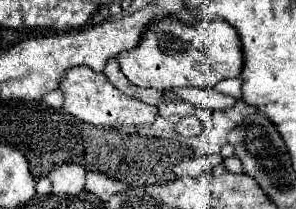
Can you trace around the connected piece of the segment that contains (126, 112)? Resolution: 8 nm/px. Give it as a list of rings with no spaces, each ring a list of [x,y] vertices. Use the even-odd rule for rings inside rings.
[[[76,66],[66,72],[66,78],[60,84],[60,90],[64,92],[64,110],[72,116],[76,116],[82,122],[104,126],[104,128],[118,128],[118,126],[140,126],[140,124],[152,124],[158,116],[158,108],[144,104],[136,98],[130,98],[116,90],[108,78],[100,72],[94,72],[88,66]]]

